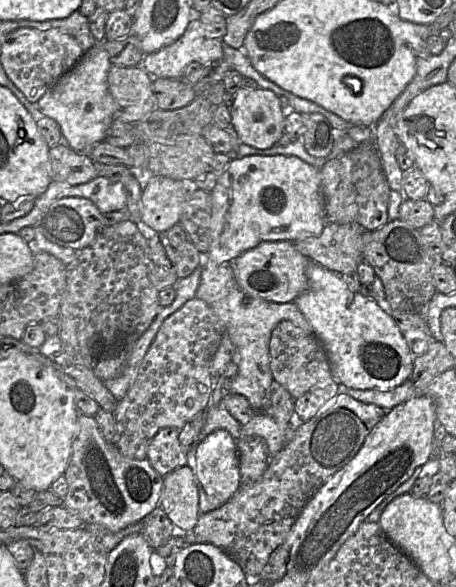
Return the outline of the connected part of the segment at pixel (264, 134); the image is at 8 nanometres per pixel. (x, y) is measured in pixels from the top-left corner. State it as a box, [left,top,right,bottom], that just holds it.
[231,87,284,150]

